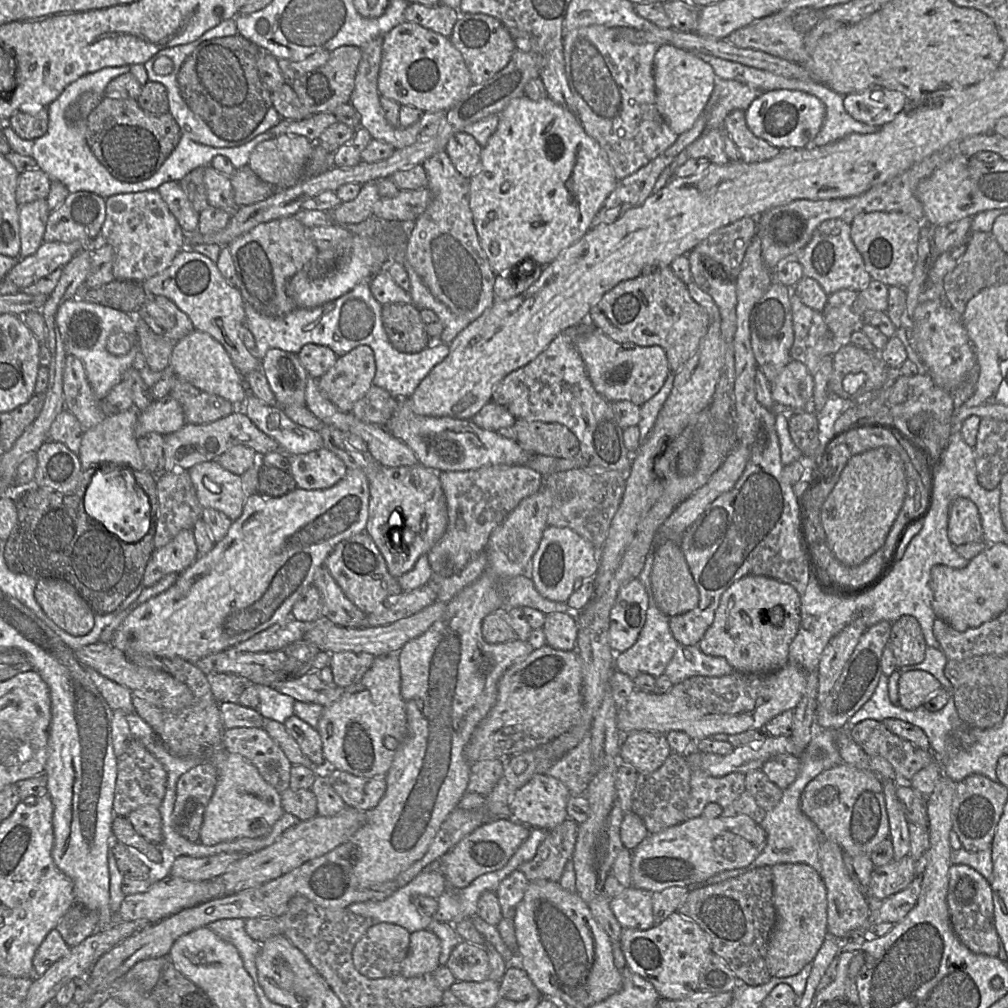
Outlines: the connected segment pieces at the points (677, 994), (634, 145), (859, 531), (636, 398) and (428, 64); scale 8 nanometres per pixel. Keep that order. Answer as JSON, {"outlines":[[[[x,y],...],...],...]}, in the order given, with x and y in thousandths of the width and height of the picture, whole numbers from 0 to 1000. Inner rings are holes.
{"outlines":[[[[673,904],[643,923],[617,921],[615,939],[621,959],[644,973],[656,990],[674,992],[692,982],[693,971],[706,945],[701,926]]],[[[597,25],[576,27],[559,36],[561,73],[570,99],[571,116],[580,131],[601,152],[613,180],[629,173],[666,146],[672,139],[670,133],[651,106],[648,60],[655,45],[629,44],[613,38],[613,31]]],[[[875,442],[844,452],[813,507],[819,539],[827,553],[848,562],[876,543],[898,489],[897,460],[886,444]]],[[[590,324],[576,329],[570,336],[570,343],[587,383],[604,399],[620,397],[636,403],[655,387],[666,370],[661,350],[655,343],[613,340]]],[[[405,21],[398,22],[380,37],[375,74],[375,90],[379,96],[396,104],[412,106],[420,112],[442,111],[459,97],[467,84],[466,72],[460,59],[444,37]]]]}

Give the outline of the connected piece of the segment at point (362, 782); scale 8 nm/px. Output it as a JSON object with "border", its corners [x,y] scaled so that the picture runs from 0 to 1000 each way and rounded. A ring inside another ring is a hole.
{"border":[[[324,762],[324,768],[343,801],[364,805],[372,802],[383,786],[382,770],[358,772],[332,762]]]}

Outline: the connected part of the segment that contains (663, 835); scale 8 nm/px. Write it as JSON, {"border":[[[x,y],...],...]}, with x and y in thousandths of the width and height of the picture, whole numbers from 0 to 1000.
{"border":[[[740,809],[728,811],[713,810],[710,812],[693,811],[680,813],[661,823],[644,827],[628,844],[626,852],[626,879],[647,886],[665,880],[682,880],[687,876],[700,873],[720,863],[742,859],[758,842],[760,826],[754,817]]]}

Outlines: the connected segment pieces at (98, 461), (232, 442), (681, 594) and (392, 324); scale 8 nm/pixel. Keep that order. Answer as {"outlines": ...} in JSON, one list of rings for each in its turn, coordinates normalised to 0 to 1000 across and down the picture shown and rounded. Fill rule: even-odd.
{"outlines":[[[[134,405],[106,413],[100,420],[83,429],[78,448],[76,450],[82,465],[89,462],[98,462],[111,458],[123,458],[131,465],[145,466],[136,436],[133,433],[133,424],[137,416]]],[[[234,406],[228,412],[206,421],[184,421],[175,429],[163,433],[163,467],[188,466],[189,463],[214,456],[229,443],[241,441],[251,445],[257,453],[277,446],[274,437],[257,427],[243,412]]],[[[658,535],[648,546],[646,582],[652,602],[662,612],[679,609],[691,602],[693,586],[674,540]]],[[[407,301],[379,304],[379,320],[389,343],[399,350],[415,350],[431,338],[417,314],[417,307]]]]}

